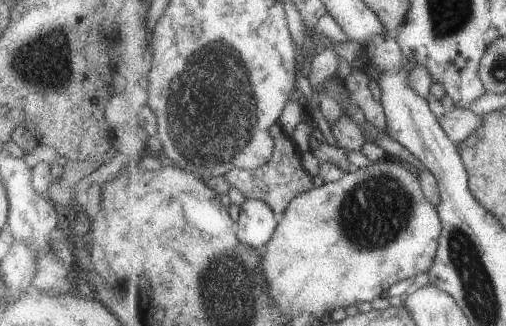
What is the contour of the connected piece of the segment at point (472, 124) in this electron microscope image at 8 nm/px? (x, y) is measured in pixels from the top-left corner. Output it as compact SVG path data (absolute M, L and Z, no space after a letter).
M455 108L451 113L446 113L440 121L449 138L455 144L461 145L486 125L486 116L470 110Z

